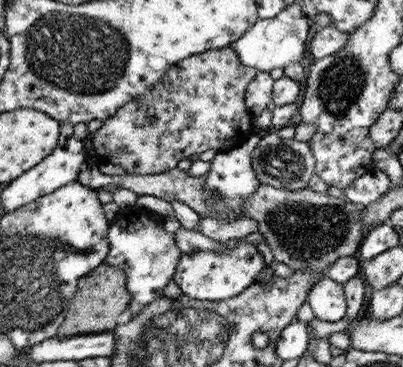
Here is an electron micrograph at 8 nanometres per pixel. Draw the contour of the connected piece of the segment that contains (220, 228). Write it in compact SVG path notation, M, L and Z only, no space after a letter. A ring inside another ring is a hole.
M205 217L201 218L198 223L196 230L217 243L232 242L245 237L249 233L256 232L258 227L258 222L249 217L241 217L234 221Z

